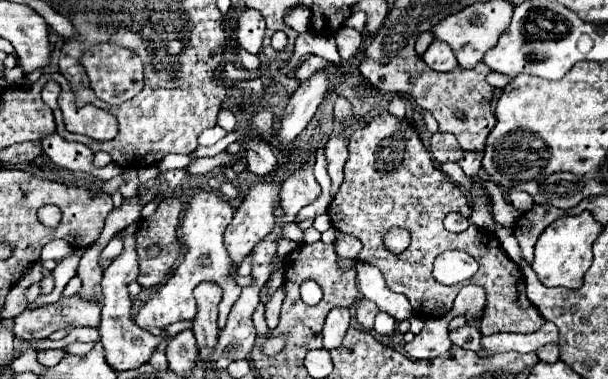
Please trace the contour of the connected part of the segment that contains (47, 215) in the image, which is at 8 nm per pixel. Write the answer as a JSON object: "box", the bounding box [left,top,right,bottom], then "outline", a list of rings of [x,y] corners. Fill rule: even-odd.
{"box":[37,205,61,225],"outline":[[[43,205],[39,211],[37,211],[41,223],[45,225],[57,225],[61,221],[61,211],[55,207],[55,205]]]}

